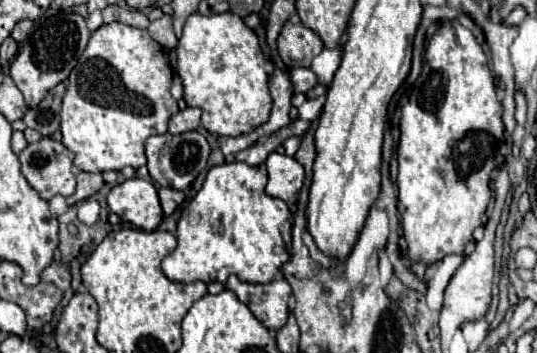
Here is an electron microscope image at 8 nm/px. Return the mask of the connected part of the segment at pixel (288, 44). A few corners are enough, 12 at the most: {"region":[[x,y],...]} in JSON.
{"region":[[287,21],[277,49],[287,67],[311,67],[323,41]]}

